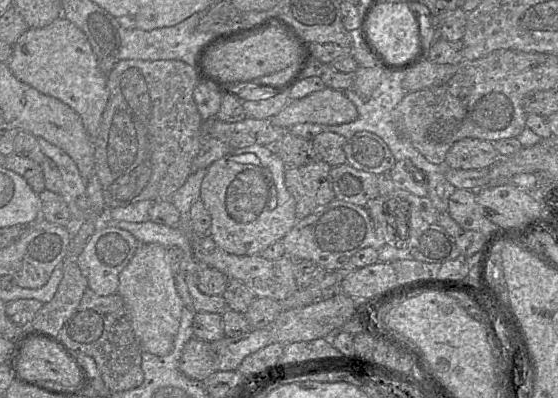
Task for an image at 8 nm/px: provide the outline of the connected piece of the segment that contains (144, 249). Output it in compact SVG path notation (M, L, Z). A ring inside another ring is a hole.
M156 243L140 244L119 274L117 293L123 299L141 350L156 356L171 353L180 324L182 303L176 292L174 268L170 264L167 248Z

